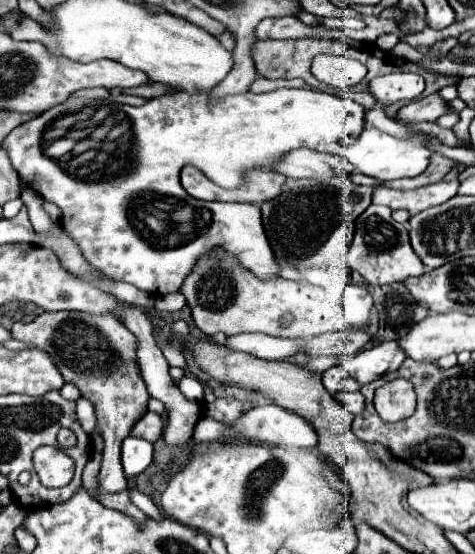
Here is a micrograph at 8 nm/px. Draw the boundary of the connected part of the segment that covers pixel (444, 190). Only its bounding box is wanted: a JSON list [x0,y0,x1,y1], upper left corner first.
[373,178,459,216]

